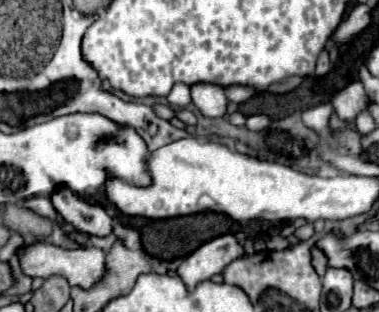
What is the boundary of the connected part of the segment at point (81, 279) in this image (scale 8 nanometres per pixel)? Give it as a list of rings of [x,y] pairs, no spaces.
[[[37,240],[33,244],[23,244],[17,248],[19,256],[19,266],[21,272],[29,278],[43,278],[47,280],[49,276],[63,276],[69,280],[71,286],[79,286],[83,290],[93,288],[101,278],[105,278],[105,252],[95,246],[79,246],[79,248],[61,248],[43,240]]]

